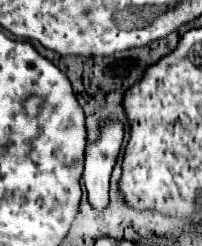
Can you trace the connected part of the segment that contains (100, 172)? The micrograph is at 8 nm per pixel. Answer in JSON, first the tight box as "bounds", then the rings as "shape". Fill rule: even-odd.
{"bounds":[83,123,123,211],"shape":[[[107,123],[101,127],[99,141],[87,145],[83,181],[87,187],[89,203],[97,211],[109,205],[109,177],[121,149],[121,141],[123,141],[123,125]]]}

